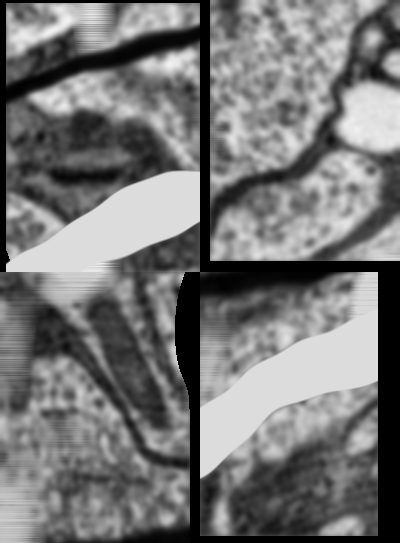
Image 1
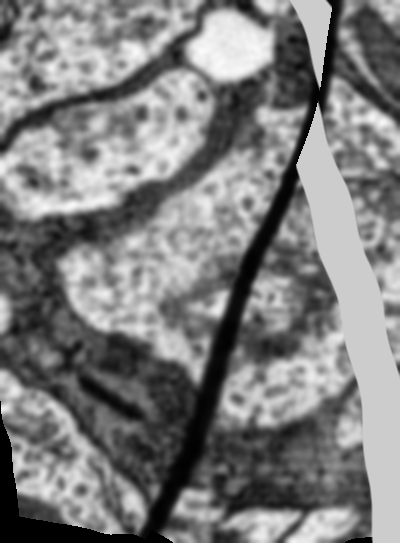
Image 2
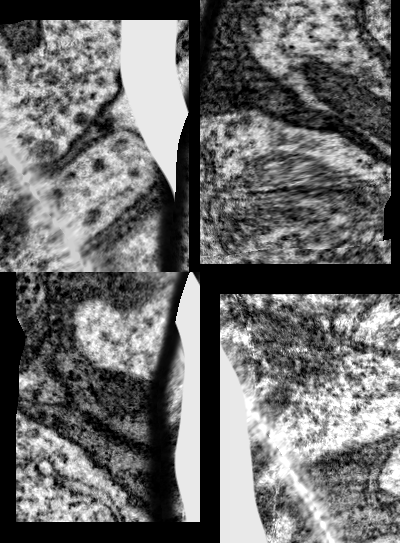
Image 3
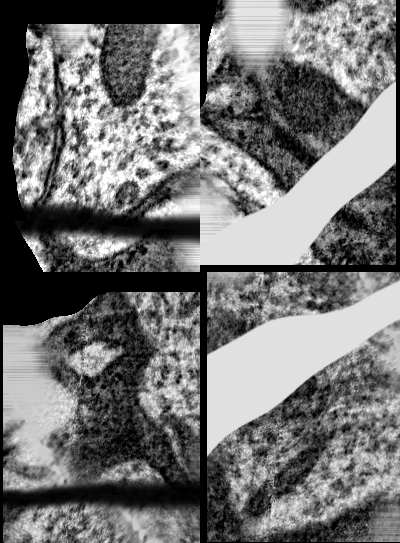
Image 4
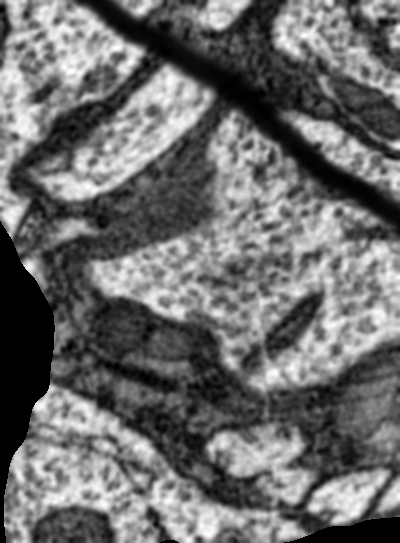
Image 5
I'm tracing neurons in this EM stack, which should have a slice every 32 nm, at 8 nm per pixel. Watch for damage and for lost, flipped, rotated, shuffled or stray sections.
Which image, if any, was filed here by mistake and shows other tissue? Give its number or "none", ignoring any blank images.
none

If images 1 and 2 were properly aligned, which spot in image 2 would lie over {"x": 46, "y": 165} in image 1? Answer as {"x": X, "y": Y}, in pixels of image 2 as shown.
{"x": 77, "y": 372}

